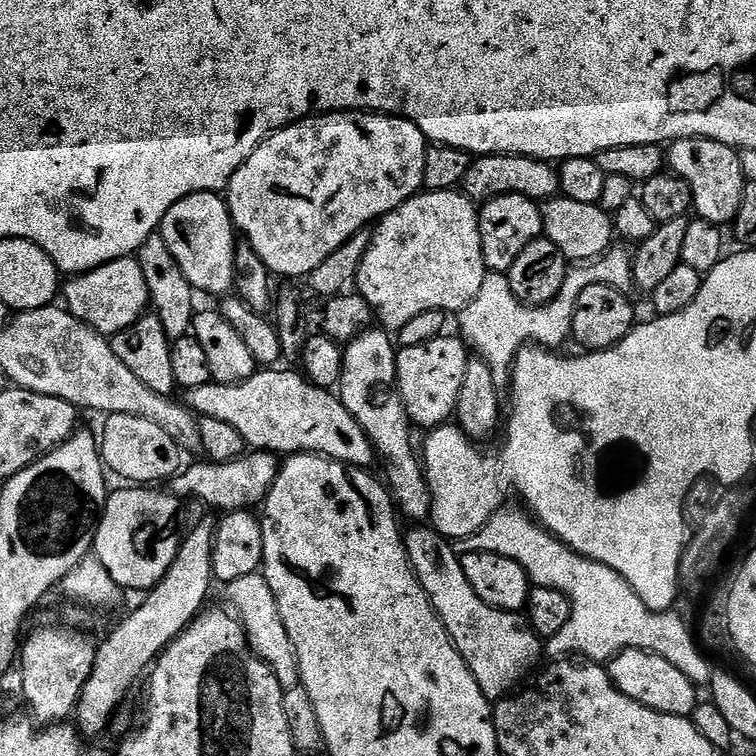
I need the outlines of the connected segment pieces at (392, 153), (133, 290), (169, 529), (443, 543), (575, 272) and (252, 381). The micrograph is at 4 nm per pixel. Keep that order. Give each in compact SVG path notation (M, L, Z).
M363 110L325 112L306 116L303 120L297 120L295 124L289 124L288 127L279 128L272 135L265 136L262 143L254 150L254 154L250 154L250 158L246 158L244 165L232 175L232 180L226 189L228 213L231 214L233 225L238 229L239 235L258 254L258 258L266 262L268 271L273 277L301 276L301 278L307 278L312 275L313 270L322 266L322 262L326 262L326 258L330 258L330 254L334 254L334 250L338 250L346 241L352 239L355 232L365 231L373 222L379 221L380 217L386 215L387 212L393 212L395 208L402 206L402 202L406 202L424 188L426 154L429 147L430 142L422 134L422 130L418 130L414 122L403 120L401 116L385 116L378 112Z
M136 256L111 260L89 272L73 275L69 280L72 281L69 284L67 281L62 288L66 311L105 338L118 335L149 311L150 290L146 286L146 274L142 274L142 266Z
M124 486L121 492L113 491L100 514L100 525L96 527L94 555L110 570L110 578L121 589L144 588L150 590L170 570L180 549L182 539L182 500L171 491L155 492L152 486Z
M412 526L409 528L412 529L409 532L407 529L404 536L404 548L408 551L408 561L412 563L414 574L426 590L442 626L448 631L452 644L466 662L470 674L474 674L485 698L489 702L505 699L517 687L515 684L535 666L540 652L542 656L541 637L537 636L527 615L520 612L503 612L486 602L482 602L482 598L478 598L478 594L474 594L474 586L470 586L470 582L466 582L466 574L460 565L458 552L452 549L455 547L445 540L435 528L431 526Z
M619 246L604 253L598 260L581 263L569 267L566 282L562 282L562 290L548 304L533 306L524 304L510 290L510 282L503 272L488 272L485 275L478 294L468 305L460 309L459 335L466 341L469 349L477 357L485 360L494 374L494 382L504 386L509 383L513 361L521 348L528 345L543 346L553 350L559 349L560 343L572 335L574 322L574 306L578 302L578 294L586 290L586 286L605 284L611 288L619 288L628 294L633 291L632 256L624 253Z
M257 370L249 380L241 380L238 384L217 384L187 389L187 407L191 408L197 417L218 418L218 422L226 422L234 426L238 434L242 434L245 445L249 449L270 452L273 454L299 454L310 452L318 456L329 456L339 464L346 464L349 468L371 469L372 460L377 459L375 448L362 426L346 410L339 395L327 388L319 388L311 380L305 378L299 371L276 372L280 370Z

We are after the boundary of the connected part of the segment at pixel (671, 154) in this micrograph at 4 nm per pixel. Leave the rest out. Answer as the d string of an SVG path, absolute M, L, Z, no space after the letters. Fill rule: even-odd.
M699 136L674 140L666 152L666 164L676 175L690 182L692 206L699 219L721 226L731 225L735 221L742 206L746 183L737 149L717 140L702 140Z

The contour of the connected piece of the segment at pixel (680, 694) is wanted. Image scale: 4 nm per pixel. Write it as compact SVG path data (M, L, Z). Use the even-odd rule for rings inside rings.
M628 648L607 661L606 667L613 686L622 690L626 698L634 698L634 702L642 706L653 708L662 714L687 717L691 717L697 706L697 685L686 674L682 674L682 670L674 666L674 662L666 662L666 658L655 656L653 652L646 652L642 648Z

